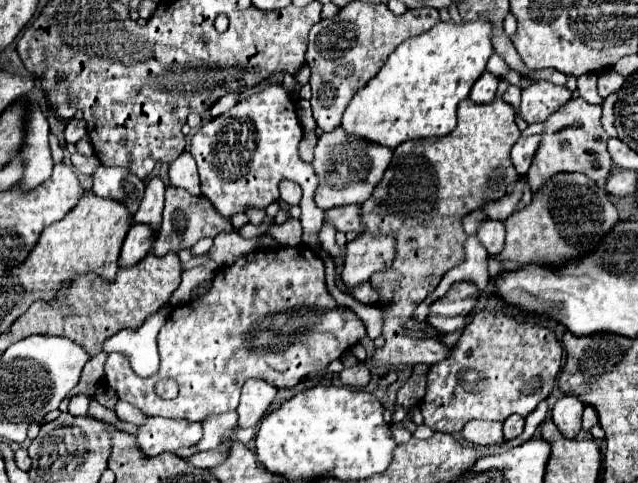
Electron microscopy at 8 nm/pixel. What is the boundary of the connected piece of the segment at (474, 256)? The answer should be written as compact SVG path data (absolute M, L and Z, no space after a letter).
M467 237L465 239L465 263L459 263L457 267L453 267L451 271L447 271L441 279L441 283L437 285L437 289L425 299L425 303L421 303L417 307L417 311L413 313L413 319L417 321L425 321L425 311L429 305L429 299L437 299L437 295L443 295L445 291L449 291L449 287L455 281L469 281L473 285L477 285L483 293L489 291L489 271L487 271L487 251L481 247L481 243L477 241L477 237Z

